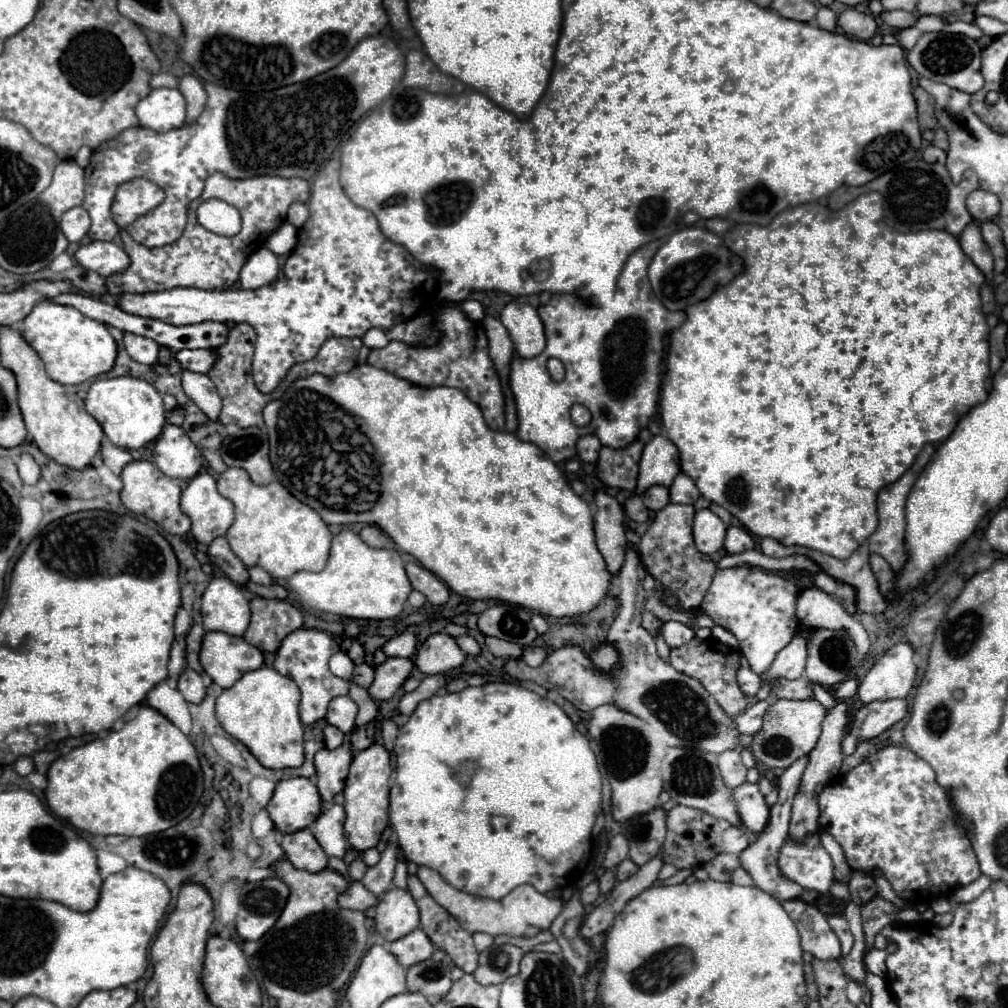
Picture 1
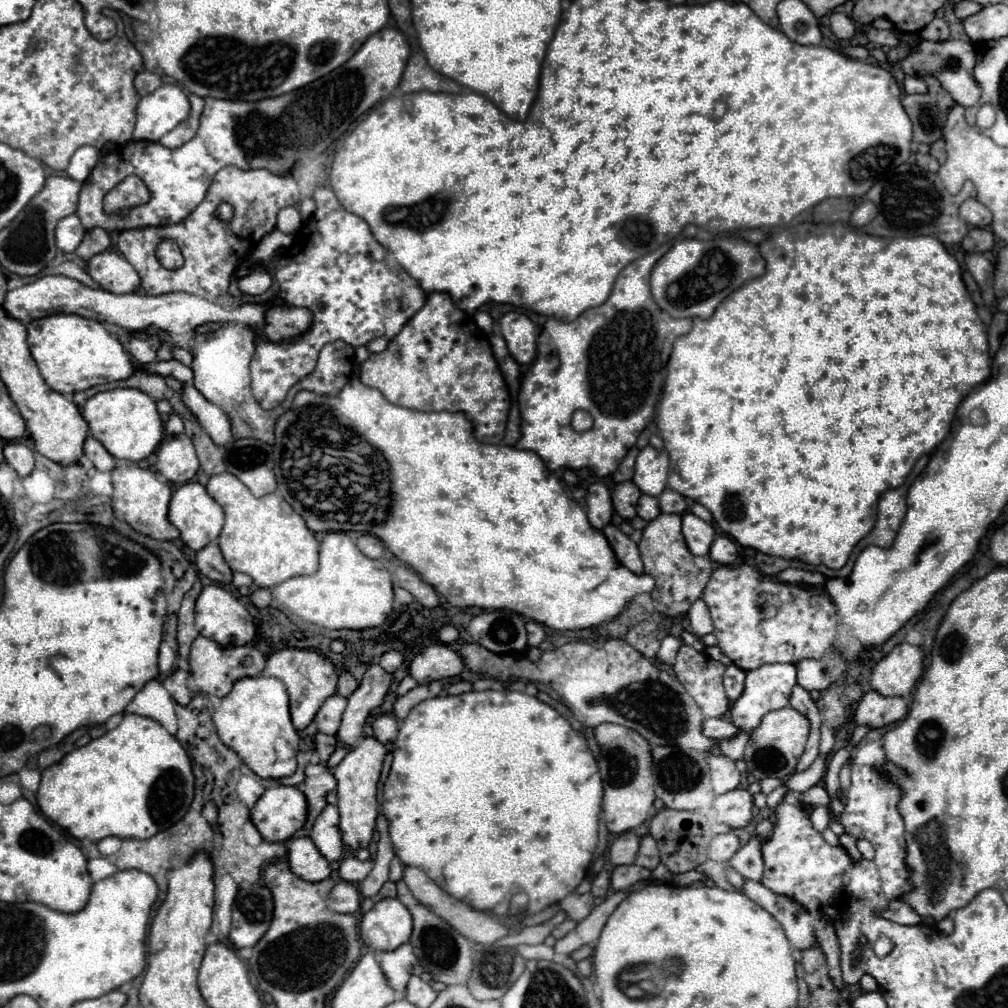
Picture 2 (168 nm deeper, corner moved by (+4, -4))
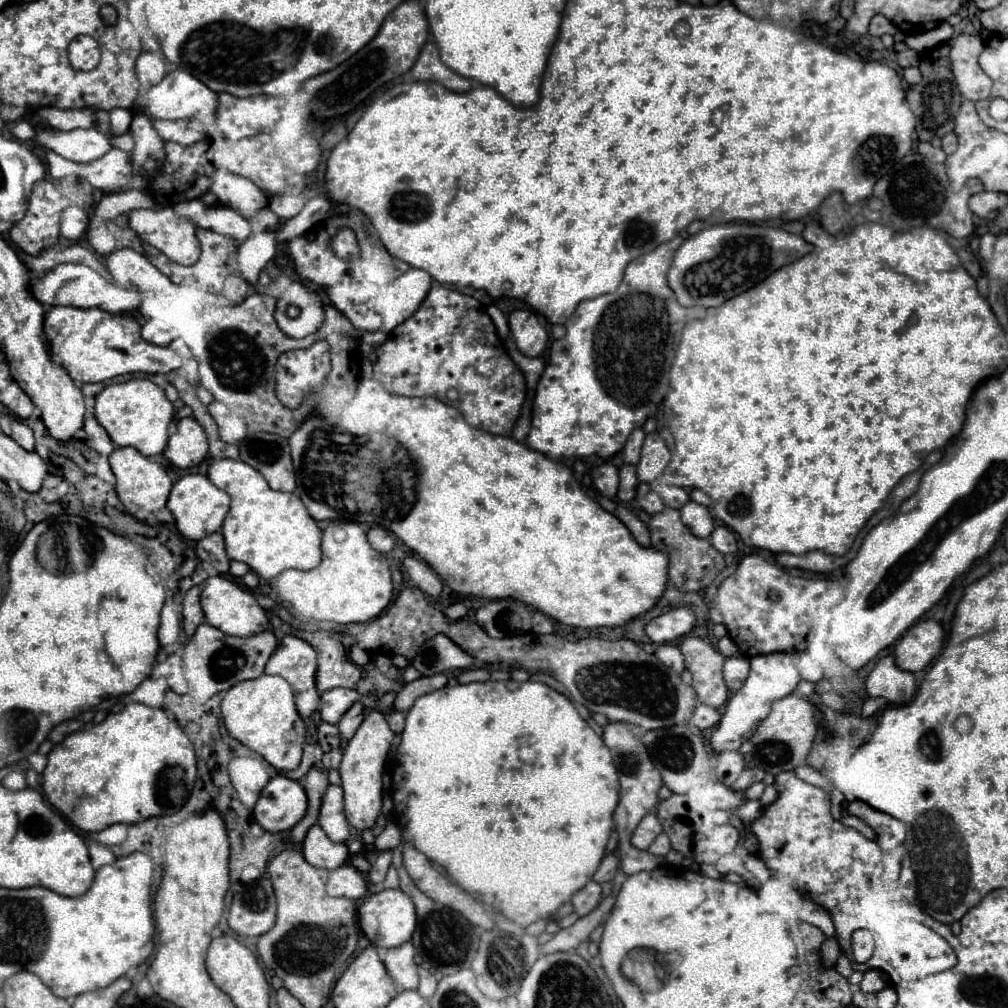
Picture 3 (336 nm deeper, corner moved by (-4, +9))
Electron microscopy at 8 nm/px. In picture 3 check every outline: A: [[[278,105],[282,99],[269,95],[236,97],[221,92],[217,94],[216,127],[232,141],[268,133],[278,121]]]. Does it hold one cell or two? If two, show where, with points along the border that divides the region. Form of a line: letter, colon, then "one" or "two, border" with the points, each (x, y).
A: one

